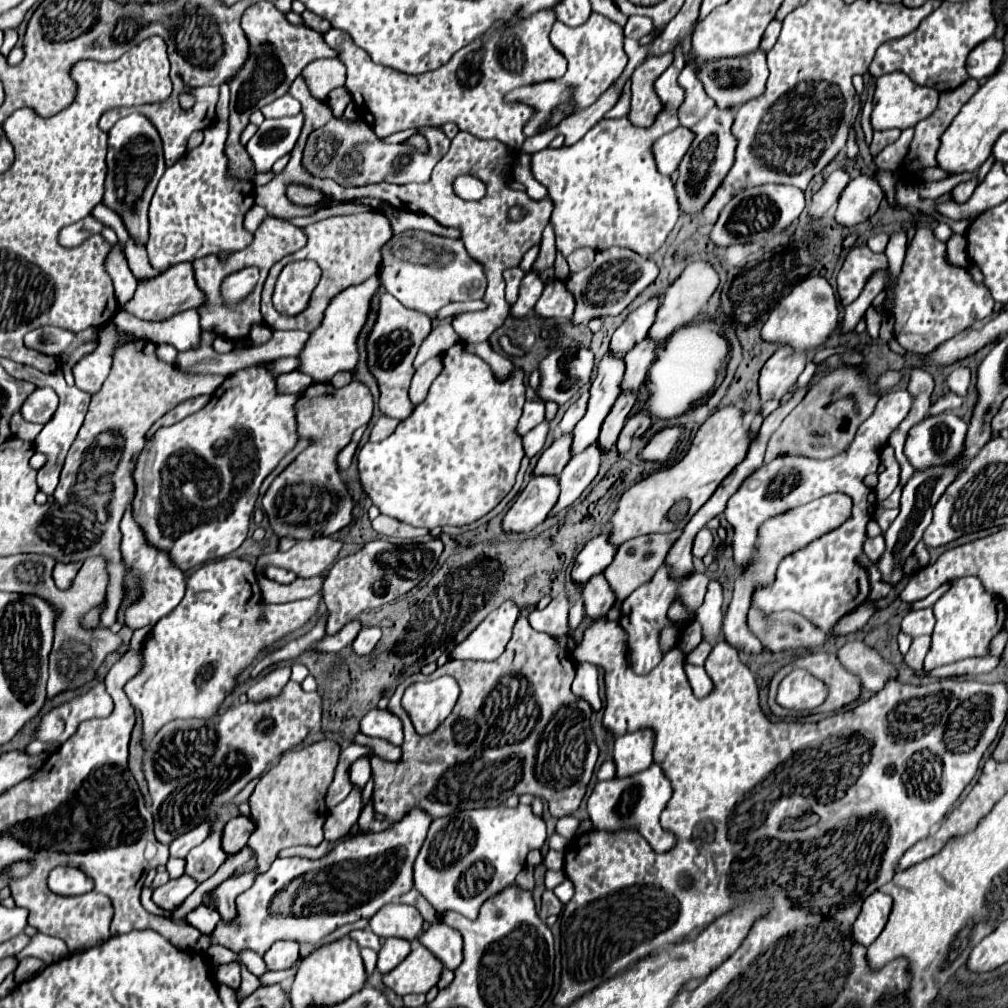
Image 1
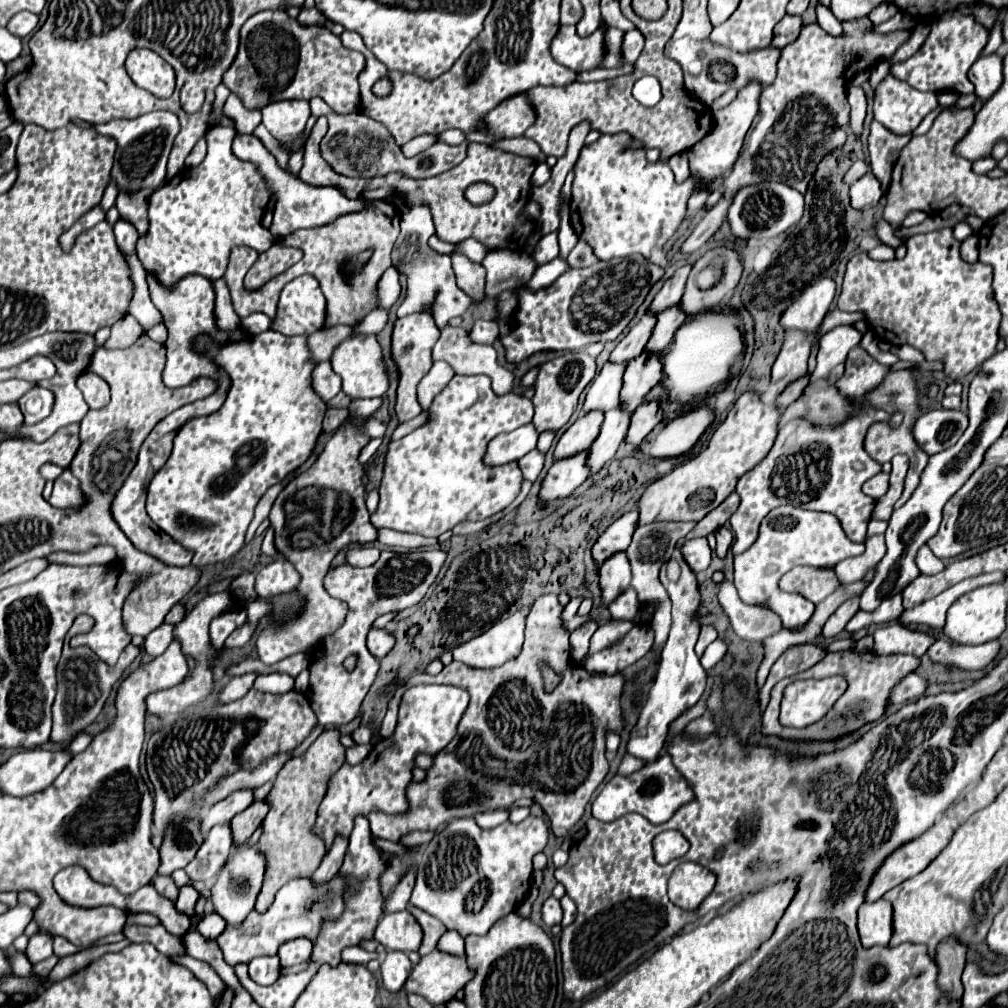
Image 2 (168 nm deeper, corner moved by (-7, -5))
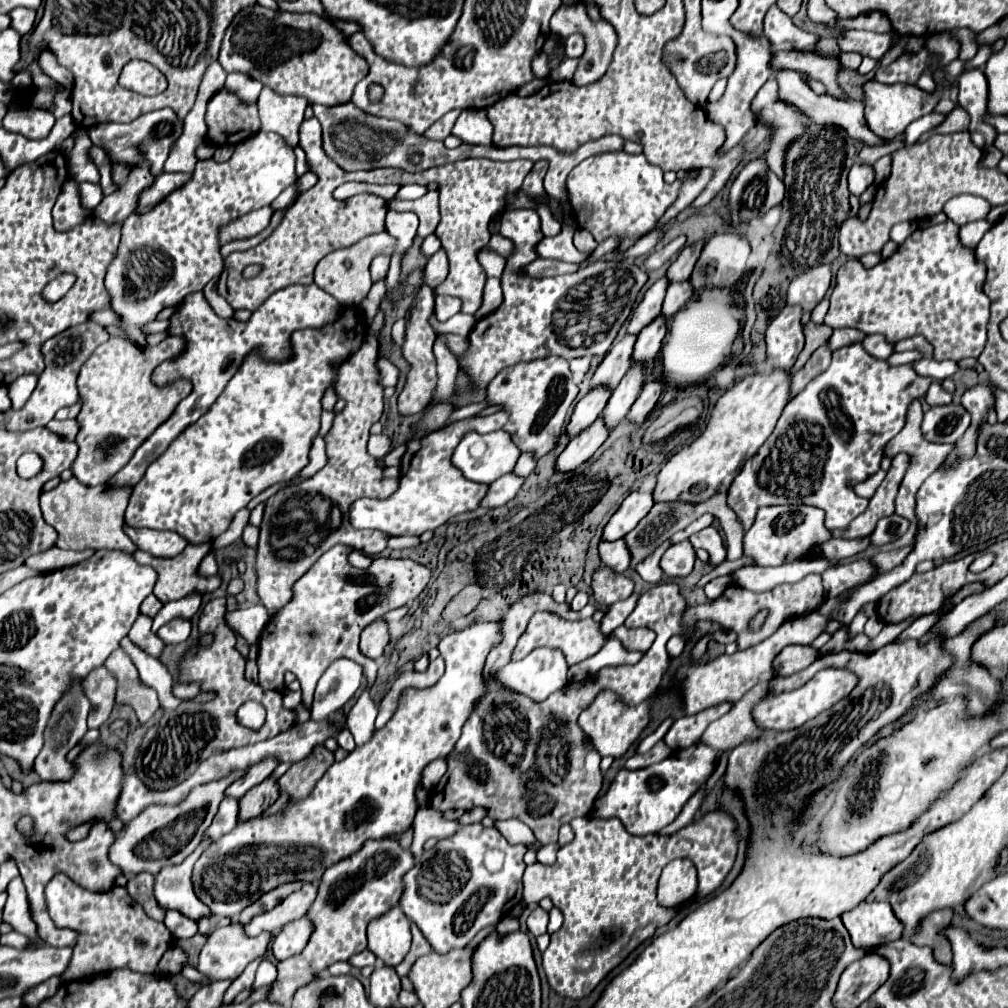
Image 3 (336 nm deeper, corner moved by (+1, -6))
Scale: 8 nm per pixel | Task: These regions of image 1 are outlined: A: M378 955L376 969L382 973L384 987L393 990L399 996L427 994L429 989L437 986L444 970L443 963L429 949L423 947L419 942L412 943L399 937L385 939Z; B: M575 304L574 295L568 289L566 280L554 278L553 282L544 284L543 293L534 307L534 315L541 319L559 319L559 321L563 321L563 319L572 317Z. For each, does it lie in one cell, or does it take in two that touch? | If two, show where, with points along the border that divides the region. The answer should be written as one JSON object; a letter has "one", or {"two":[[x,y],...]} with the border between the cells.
{"A":{"two":[[413,943],[406,956],[392,969],[382,974]]},"B":"one"}

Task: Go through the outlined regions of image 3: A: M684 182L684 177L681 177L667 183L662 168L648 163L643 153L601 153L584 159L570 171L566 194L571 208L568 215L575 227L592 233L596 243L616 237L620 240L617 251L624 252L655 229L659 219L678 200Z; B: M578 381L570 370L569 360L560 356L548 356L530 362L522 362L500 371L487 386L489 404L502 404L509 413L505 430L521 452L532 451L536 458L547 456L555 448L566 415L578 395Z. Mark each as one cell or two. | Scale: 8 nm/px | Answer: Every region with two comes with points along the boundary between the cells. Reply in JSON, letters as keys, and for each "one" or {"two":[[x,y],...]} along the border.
{"A":"one","B":"one"}

